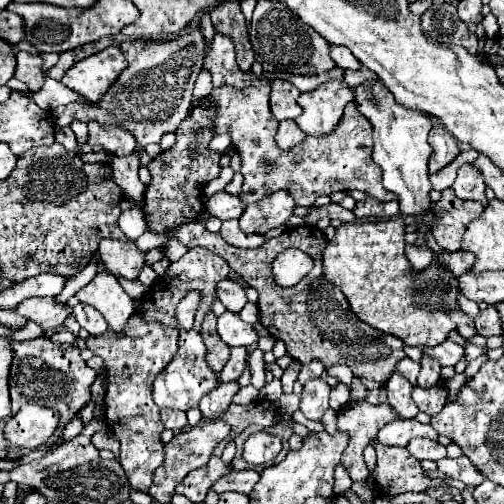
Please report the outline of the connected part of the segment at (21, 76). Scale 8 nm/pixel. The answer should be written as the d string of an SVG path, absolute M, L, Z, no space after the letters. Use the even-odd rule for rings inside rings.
M17 52L17 68L15 68L15 78L25 82L31 92L37 92L43 86L43 70L41 70L43 58L33 56L29 52Z

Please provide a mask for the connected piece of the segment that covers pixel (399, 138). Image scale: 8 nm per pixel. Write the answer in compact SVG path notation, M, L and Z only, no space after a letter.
M361 84L353 88L355 92L355 102L359 104L359 112L371 122L373 126L373 160L375 164L381 166L383 170L383 186L385 190L393 192L399 200L401 214L415 216L417 228L423 224L427 230L435 224L437 216L431 208L429 200L429 156L431 156L431 146L427 142L427 134L431 130L431 120L423 112L413 112L403 106L399 106L393 98L393 94L381 84Z

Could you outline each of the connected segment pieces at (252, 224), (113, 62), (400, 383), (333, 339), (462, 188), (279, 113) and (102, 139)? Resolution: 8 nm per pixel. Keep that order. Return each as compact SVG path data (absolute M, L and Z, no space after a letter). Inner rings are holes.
M279 190L267 198L263 198L259 204L249 204L241 218L241 230L245 234L265 234L271 228L277 228L285 224L293 214L295 202L287 194L287 190Z
M107 46L105 50L77 62L63 76L63 84L77 92L79 96L97 102L101 94L117 80L121 70L125 68L125 56L119 52L119 46Z
M393 374L387 382L387 402L393 406L397 418L415 418L417 416L417 406L411 398L411 390L413 390L413 384L401 376L401 374Z
M185 224L179 226L175 232L177 240L181 240L187 248L203 246L209 252L219 254L225 258L243 280L253 286L259 292L259 316L261 324L267 328L267 332L283 340L287 346L287 354L299 360L301 364L307 364L309 360L319 360L323 366L333 366L333 364L347 364L355 376L371 378L379 384L385 384L387 376L393 372L395 364L405 358L403 352L403 342L395 336L383 334L369 324L361 322L351 310L347 300L343 298L343 292L331 284L321 284L321 260L319 254L323 252L327 238L325 234L315 228L315 226L299 226L299 228L289 228L281 236L267 240L261 248L257 250L241 250L235 246L229 246L219 234L209 232L203 224ZM287 248L297 248L307 254L315 254L315 266L313 270L297 284L291 288L281 288L275 284L273 274L271 274L271 262L275 256Z
M463 164L459 168L457 178L451 188L453 188L455 196L461 200L475 200L475 202L481 202L483 206L487 206L485 182L481 178L481 172L477 172L477 168L473 168L471 164Z
M275 78L271 88L273 88L273 92L271 92L273 116L279 122L285 120L285 118L297 118L301 114L301 106L297 104L297 98L299 98L301 92L291 82L285 82L281 78Z
M89 122L89 144L101 144L109 154L113 156L131 156L131 154L139 154L141 165L147 166L152 158L145 152L139 151L137 148L137 140L133 138L133 134L129 134L125 128L109 128L103 130L99 122Z

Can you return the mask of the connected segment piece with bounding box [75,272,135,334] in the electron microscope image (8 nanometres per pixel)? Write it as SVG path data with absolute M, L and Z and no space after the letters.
M97 274L85 288L75 294L83 304L97 308L115 334L125 332L127 320L135 312L135 300L121 288L119 280L109 274Z

